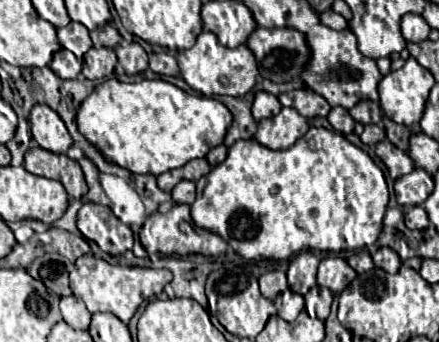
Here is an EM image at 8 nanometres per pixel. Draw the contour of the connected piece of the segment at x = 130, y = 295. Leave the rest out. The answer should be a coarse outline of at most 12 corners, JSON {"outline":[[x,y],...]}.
{"outline":[[83,255],[71,291],[91,313],[129,323],[163,293],[167,269],[111,265]]}

